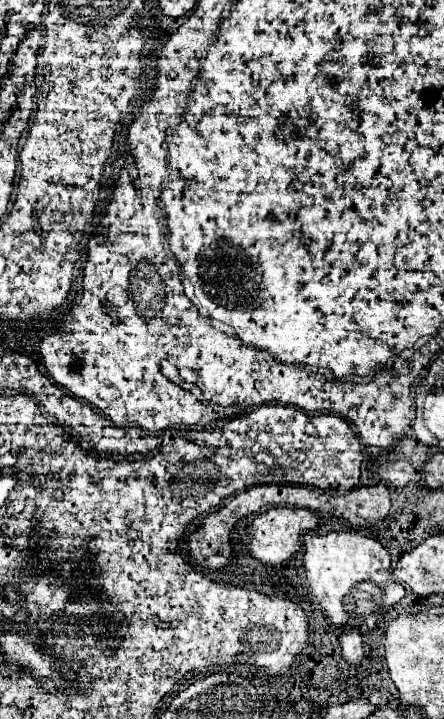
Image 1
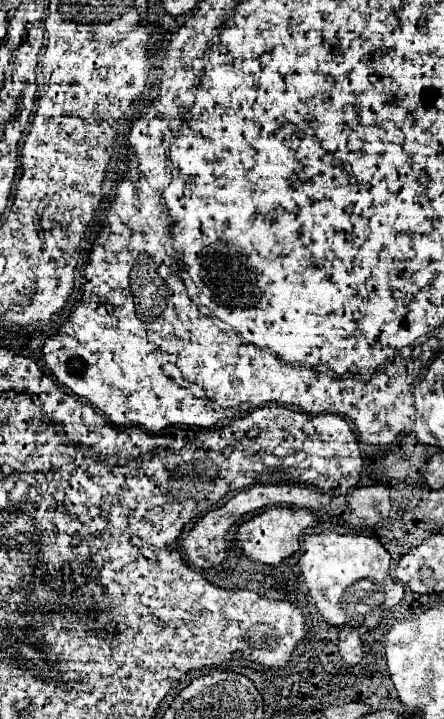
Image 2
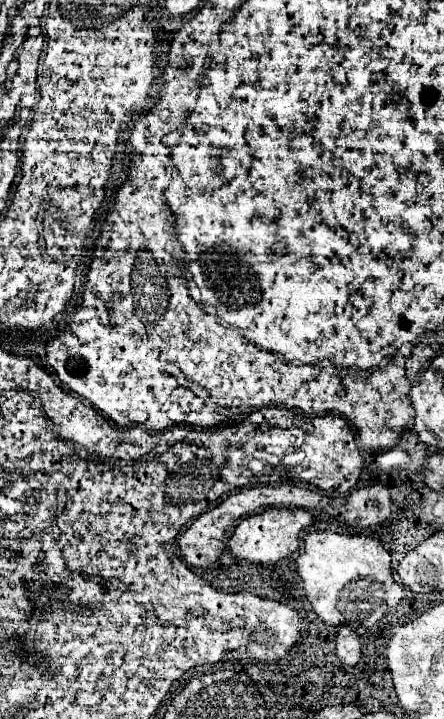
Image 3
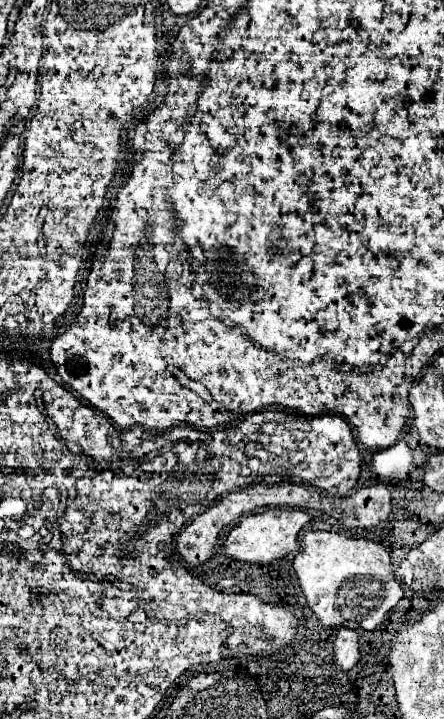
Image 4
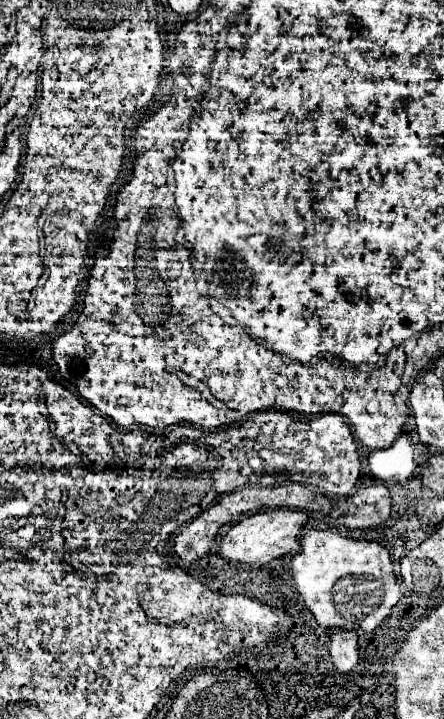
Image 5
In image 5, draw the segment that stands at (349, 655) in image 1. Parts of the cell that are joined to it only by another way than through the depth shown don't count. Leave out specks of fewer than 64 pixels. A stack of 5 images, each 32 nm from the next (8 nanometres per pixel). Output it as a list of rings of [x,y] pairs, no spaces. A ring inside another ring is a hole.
[[[336,630],[330,636],[328,654],[338,672],[350,672],[358,664],[358,634]]]

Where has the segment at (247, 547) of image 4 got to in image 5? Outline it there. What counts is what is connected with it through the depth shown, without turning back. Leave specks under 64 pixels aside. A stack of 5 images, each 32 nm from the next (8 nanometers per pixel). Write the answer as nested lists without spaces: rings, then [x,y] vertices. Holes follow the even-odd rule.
[[[288,508],[266,510],[266,512],[246,516],[238,524],[234,524],[230,528],[230,532],[220,540],[226,544],[222,544],[218,548],[218,556],[224,558],[226,562],[234,562],[234,564],[266,564],[274,558],[280,558],[288,552],[298,550],[298,532],[304,524],[306,524],[306,514],[294,512]],[[236,542],[238,542],[238,546],[236,546]]]

